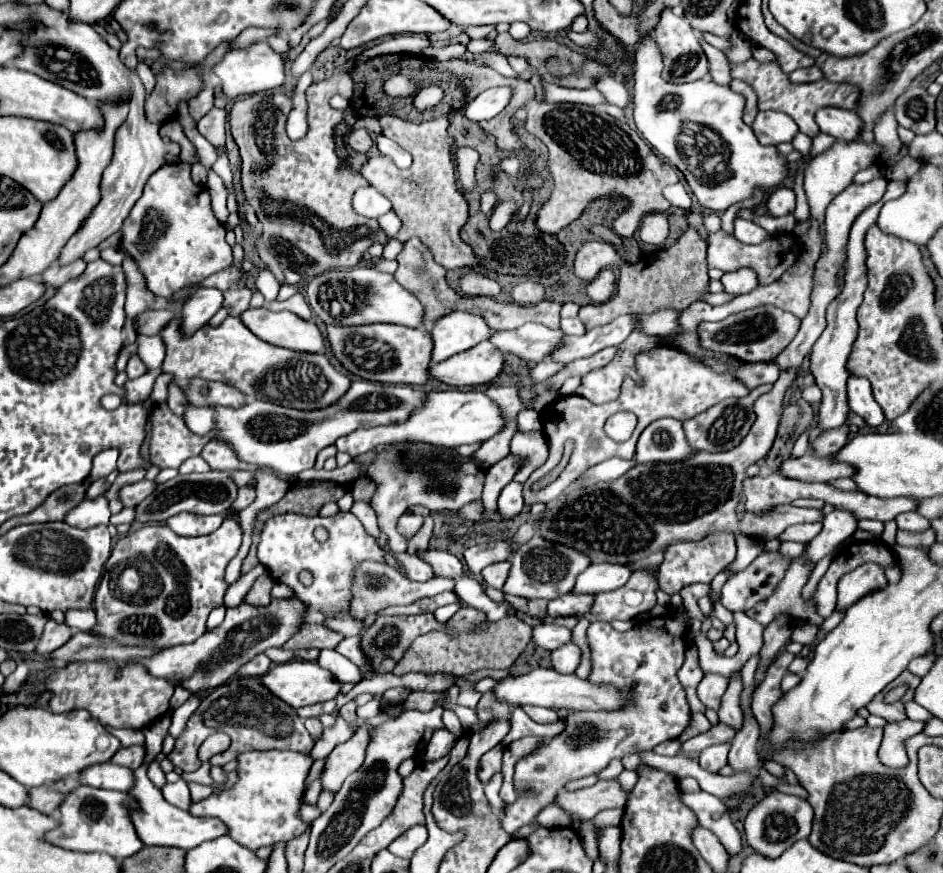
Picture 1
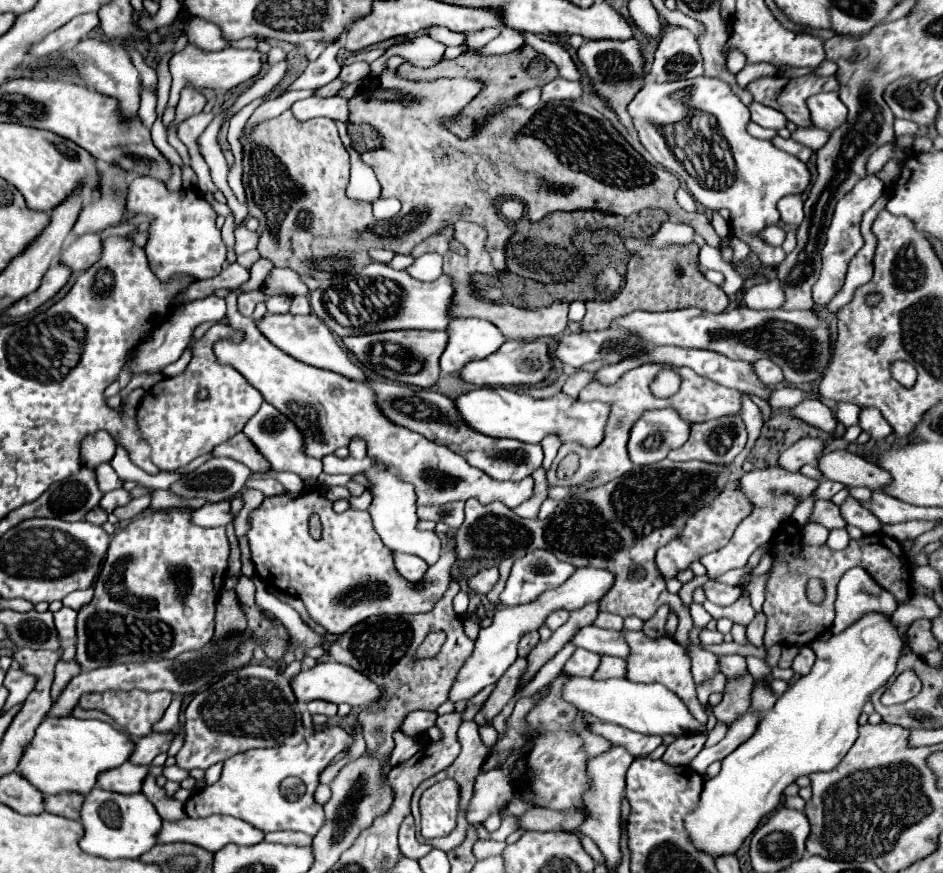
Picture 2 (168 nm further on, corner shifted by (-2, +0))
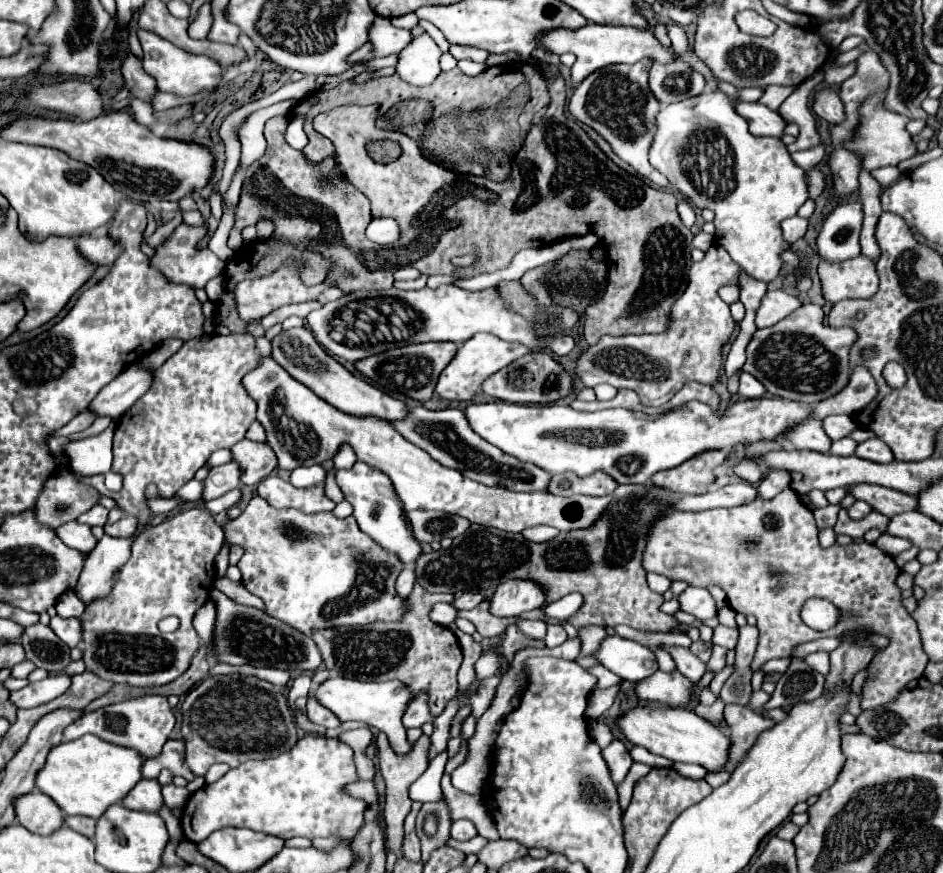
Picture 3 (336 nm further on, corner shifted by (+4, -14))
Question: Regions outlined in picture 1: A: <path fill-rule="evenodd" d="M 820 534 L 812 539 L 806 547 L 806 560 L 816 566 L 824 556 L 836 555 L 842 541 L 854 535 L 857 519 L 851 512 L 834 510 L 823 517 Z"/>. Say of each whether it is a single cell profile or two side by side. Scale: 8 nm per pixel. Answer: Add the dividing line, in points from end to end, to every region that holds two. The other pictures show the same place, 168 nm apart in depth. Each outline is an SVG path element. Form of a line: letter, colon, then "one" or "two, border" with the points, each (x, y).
A: one

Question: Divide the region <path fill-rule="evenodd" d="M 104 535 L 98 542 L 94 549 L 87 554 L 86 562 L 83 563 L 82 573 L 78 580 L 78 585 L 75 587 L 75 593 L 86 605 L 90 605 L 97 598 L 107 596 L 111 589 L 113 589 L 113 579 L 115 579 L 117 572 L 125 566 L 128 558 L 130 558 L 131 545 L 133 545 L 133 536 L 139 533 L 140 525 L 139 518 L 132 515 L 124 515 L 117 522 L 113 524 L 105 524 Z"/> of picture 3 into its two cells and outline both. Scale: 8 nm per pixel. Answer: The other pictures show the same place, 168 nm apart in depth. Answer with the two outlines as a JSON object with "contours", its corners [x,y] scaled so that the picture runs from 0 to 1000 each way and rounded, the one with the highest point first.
{"contours":[[[[131,590],[130,593],[127,593],[127,596],[121,598],[120,600],[112,599],[109,605],[109,609],[111,609],[112,613],[138,616],[144,611],[147,611],[147,593],[140,590]]],[[[110,613],[92,635],[80,679],[91,693],[113,683],[120,675],[120,663],[138,639],[141,615]]]]}

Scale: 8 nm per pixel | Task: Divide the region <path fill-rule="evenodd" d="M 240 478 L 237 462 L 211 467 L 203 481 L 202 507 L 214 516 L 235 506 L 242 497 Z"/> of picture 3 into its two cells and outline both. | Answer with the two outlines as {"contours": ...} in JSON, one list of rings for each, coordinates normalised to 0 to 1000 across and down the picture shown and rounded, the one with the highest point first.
{"contours":[[[[244,528],[224,535],[215,551],[216,564],[214,564],[213,574],[227,573],[249,559],[255,559],[255,548],[256,537],[251,529]]],[[[249,559],[233,570],[214,575],[214,581],[227,591],[235,585],[241,585],[243,582],[246,582],[247,578],[249,580],[249,577],[256,573],[256,569],[257,564],[255,562],[255,559]]]]}

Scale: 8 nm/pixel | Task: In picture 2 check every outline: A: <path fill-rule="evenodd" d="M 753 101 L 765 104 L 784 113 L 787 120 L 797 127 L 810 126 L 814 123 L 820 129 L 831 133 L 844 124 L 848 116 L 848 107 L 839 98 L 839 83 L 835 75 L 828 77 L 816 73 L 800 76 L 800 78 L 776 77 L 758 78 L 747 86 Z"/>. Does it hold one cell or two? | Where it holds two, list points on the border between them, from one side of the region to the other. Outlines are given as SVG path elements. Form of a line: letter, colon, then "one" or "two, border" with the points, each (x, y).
A: two, border (838, 91), (832, 90), (814, 94), (806, 101), (811, 122)

